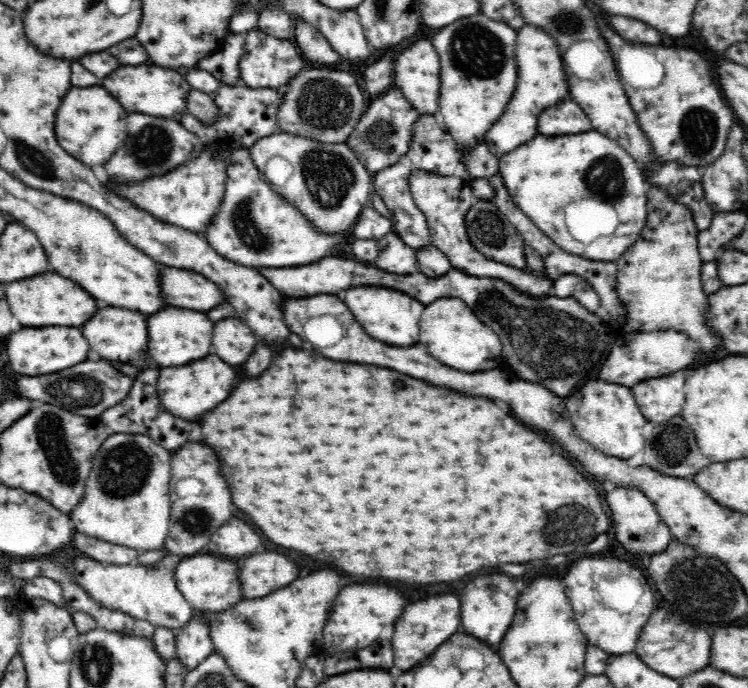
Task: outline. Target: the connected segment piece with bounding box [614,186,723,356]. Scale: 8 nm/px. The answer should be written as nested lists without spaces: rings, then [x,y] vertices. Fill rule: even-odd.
[[[648,186],[647,194],[647,222],[645,229],[639,240],[636,241],[622,256],[616,261],[618,273],[616,280],[616,292],[618,298],[628,314],[624,324],[614,324],[614,328],[626,328],[626,332],[658,332],[670,328],[688,335],[690,339],[698,342],[699,350],[708,356],[714,356],[716,352],[722,351],[723,340],[713,334],[712,329],[706,326],[706,312],[708,312],[709,294],[702,289],[702,279],[700,279],[703,260],[698,251],[698,228],[690,213],[688,206],[674,201],[673,196],[668,196],[665,190],[659,186]]]

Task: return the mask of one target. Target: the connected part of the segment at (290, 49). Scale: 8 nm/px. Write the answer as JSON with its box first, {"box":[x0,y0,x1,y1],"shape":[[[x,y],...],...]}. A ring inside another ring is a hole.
{"box":[239,28,308,88],"shape":[[[258,28],[250,30],[244,34],[246,44],[243,55],[239,62],[240,78],[247,87],[257,88],[278,88],[288,84],[299,72],[308,69],[308,64],[302,58],[300,48],[292,39],[282,39],[261,32]]]}

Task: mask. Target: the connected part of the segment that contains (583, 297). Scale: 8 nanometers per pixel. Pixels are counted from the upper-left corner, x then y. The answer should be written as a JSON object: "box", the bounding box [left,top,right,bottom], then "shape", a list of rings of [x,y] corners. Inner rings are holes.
{"box":[554,274,600,312],"shape":[[[564,274],[554,282],[554,294],[558,298],[574,296],[588,312],[596,312],[600,308],[598,293],[594,287],[580,275]]]}

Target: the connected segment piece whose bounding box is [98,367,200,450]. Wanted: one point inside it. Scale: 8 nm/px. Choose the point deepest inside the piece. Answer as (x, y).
(140, 412)

